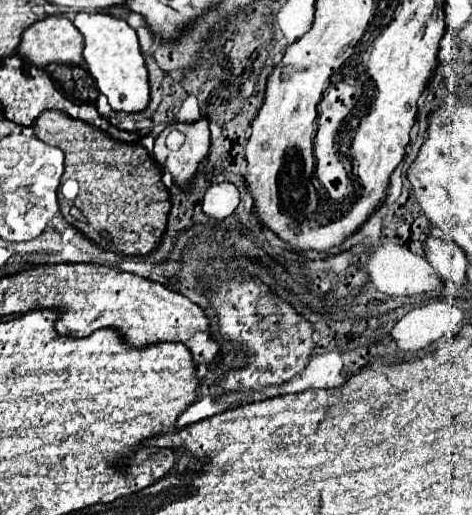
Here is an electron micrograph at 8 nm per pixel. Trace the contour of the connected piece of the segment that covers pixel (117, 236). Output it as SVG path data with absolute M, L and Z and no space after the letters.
M57 110L43 112L35 120L33 130L39 140L43 140L45 144L57 146L65 152L63 182L71 178L79 184L79 194L75 200L67 200L63 194L59 194L61 214L67 220L67 224L71 224L83 236L93 240L99 248L111 250L115 254L145 256L145 254L159 248L159 240L163 238L163 232L167 228L167 214L171 210L171 202L169 202L169 192L165 190L165 186L161 182L163 172L143 146L117 142L117 140L109 138L105 132L93 128L91 124L75 120L75 118L71 118L63 112L57 112Z

